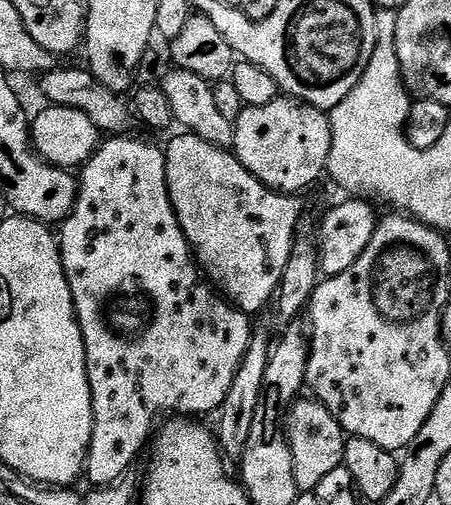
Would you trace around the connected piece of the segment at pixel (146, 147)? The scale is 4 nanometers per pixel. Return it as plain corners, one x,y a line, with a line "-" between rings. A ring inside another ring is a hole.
115,135
104,140
87,164
82,166
77,177
79,194
75,206
67,220
62,222
63,234
60,232
57,237
59,254
63,256
63,270
73,295
75,314
79,320
87,356
87,378
91,384
93,403
93,431
91,446
87,448
85,477
95,485
111,485
114,481
121,480
126,475
127,468
138,459
139,452
142,449
144,452
148,448
157,426
164,419
172,415
178,415
183,419
195,419
200,416
198,413
214,414
218,411
225,403
225,395
229,395
229,387
233,383
233,375
237,375
237,367
241,367
241,359
245,359
245,351
249,347
249,339
253,332
252,318
220,296
201,276
201,270
193,260
191,244
181,231
179,220
173,211
173,203
169,199
169,187
165,179
166,152
160,146
158,149
153,142
142,141
135,136

